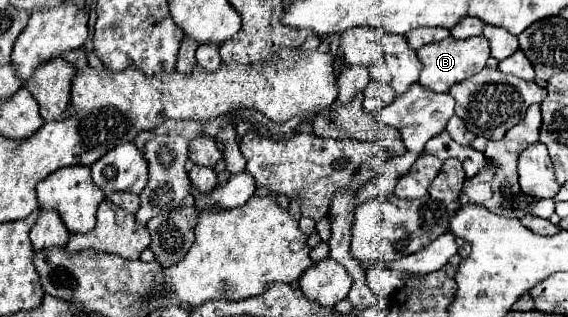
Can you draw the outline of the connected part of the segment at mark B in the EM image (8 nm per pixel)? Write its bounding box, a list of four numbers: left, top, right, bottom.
[417,36,489,92]

